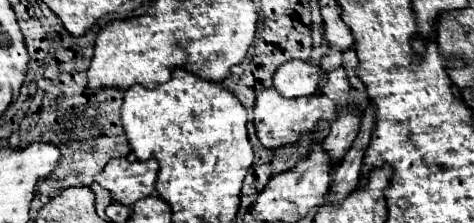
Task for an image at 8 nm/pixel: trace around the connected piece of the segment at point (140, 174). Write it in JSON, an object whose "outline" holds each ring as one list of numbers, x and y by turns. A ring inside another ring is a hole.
{"outline":[[116,158,110,160,94,180,112,194,112,200,122,206,132,206,134,202,154,194,156,174,158,162,154,158,146,162]]}

